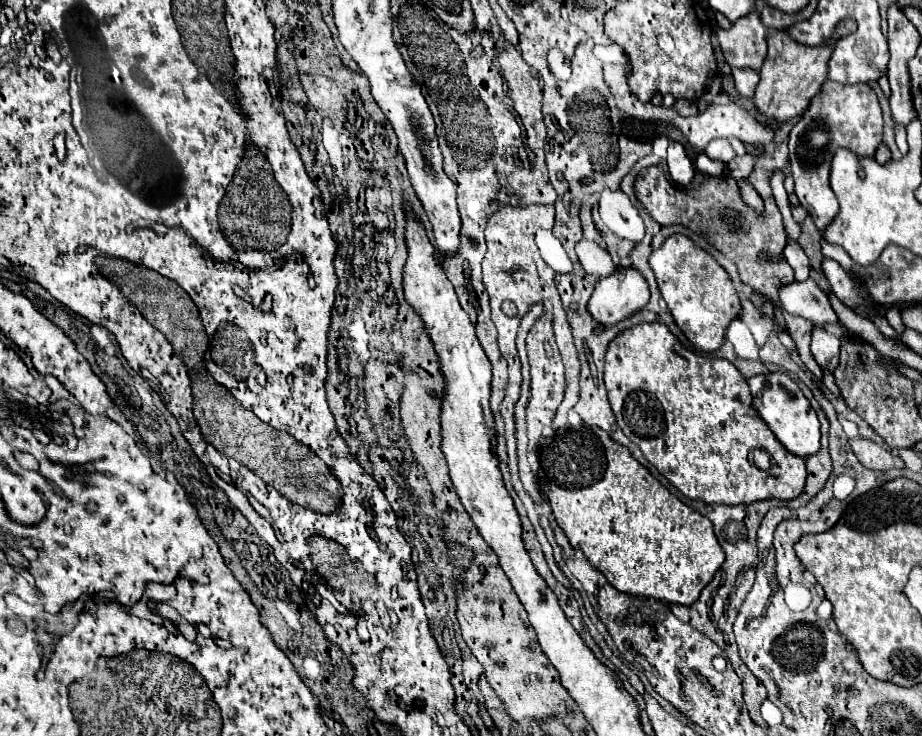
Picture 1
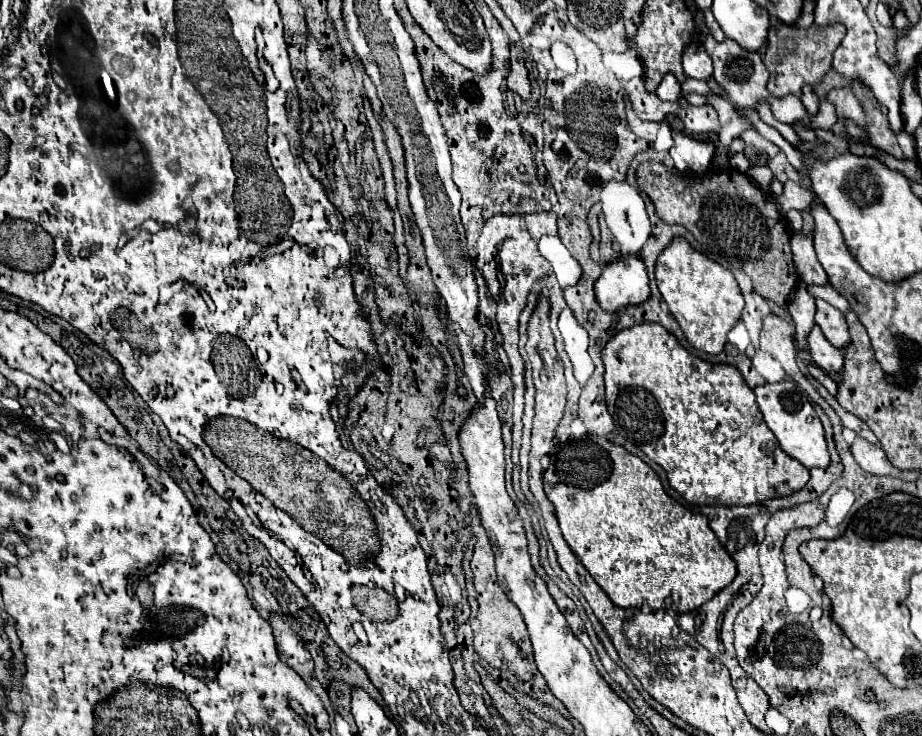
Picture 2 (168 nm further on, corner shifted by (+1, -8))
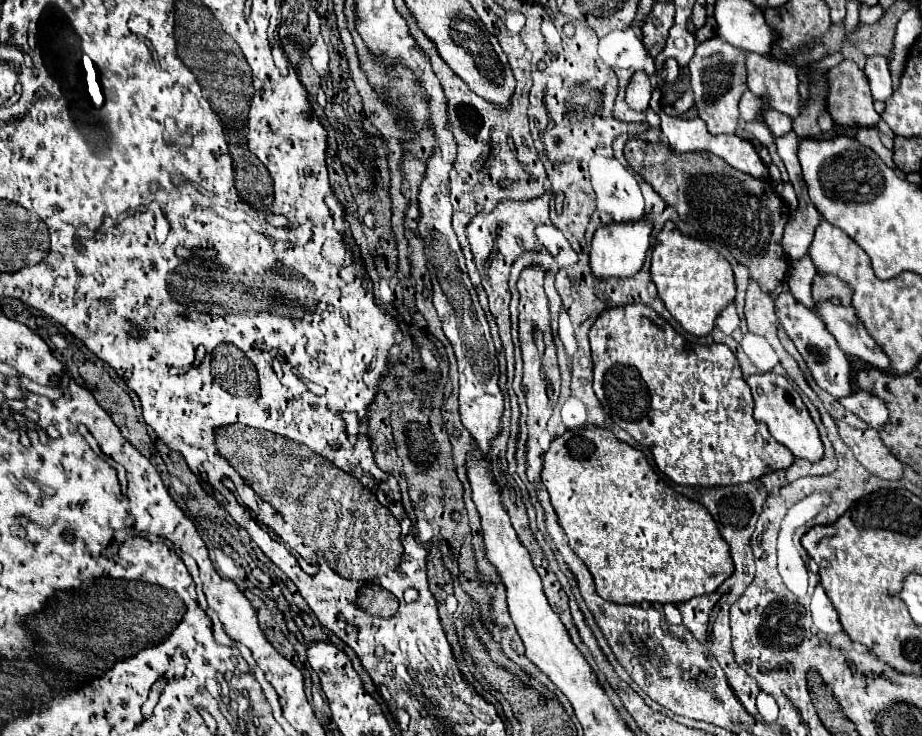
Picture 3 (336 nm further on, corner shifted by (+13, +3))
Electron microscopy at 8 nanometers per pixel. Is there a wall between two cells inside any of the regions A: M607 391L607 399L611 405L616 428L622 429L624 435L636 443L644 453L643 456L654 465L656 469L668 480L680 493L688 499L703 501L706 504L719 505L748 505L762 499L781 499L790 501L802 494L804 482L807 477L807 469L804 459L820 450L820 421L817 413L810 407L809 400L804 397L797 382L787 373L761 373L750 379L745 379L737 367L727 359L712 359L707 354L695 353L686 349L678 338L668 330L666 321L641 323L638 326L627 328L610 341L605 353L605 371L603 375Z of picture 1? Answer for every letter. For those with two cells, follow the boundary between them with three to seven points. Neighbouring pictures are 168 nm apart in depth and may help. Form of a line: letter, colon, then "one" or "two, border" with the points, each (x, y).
A: two, border (747, 380), (751, 405), (757, 414), (781, 444), (793, 454), (804, 458)

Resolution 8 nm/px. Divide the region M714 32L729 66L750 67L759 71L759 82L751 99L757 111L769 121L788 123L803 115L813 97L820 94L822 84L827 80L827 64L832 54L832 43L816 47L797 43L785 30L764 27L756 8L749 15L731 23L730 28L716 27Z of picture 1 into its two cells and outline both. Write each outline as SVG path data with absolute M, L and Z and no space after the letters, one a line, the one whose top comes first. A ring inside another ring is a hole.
M756 8L749 15L744 15L744 18L731 23L730 28L721 29L716 27L714 32L729 66L750 67L752 70L760 72L767 54L767 27L764 27L760 12Z
M767 29L767 54L760 68L759 82L751 97L757 111L769 121L780 124L803 115L827 80L827 64L832 48L832 43L807 47L792 40L785 30Z

